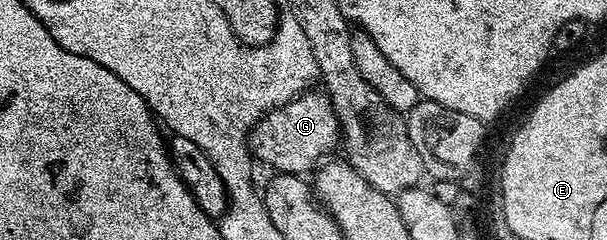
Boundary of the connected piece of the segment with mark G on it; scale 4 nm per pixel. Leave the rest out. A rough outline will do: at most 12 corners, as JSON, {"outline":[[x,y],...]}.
{"outline":[[313,89],[271,109],[247,151],[304,176],[338,150],[341,126]]}

